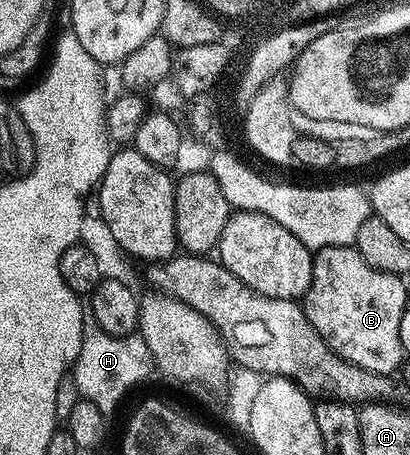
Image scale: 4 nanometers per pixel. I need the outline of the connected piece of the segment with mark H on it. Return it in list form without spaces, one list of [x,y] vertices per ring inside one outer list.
[[[86,324],[85,338],[81,350],[71,370],[71,381],[77,384],[77,389],[82,398],[106,415],[112,415],[117,409],[117,404],[125,397],[125,392],[132,385],[137,385],[149,372],[154,372],[155,362],[147,343],[140,337],[116,337],[107,335],[98,325]]]

